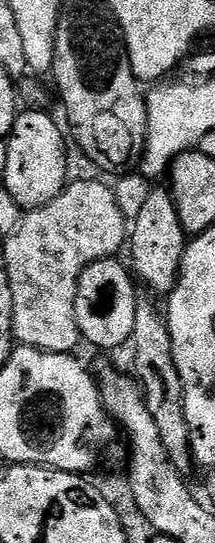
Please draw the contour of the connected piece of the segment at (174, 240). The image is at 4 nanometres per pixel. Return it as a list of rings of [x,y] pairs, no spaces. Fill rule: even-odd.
[[[159,187],[152,188],[141,211],[133,214],[133,224],[129,229],[130,264],[133,266],[134,276],[142,284],[144,281],[152,289],[148,290],[155,295],[170,295],[175,290],[175,284],[179,282],[179,269],[183,266],[183,252],[189,244],[189,234],[179,218],[179,208],[174,196],[167,189],[166,191]]]

